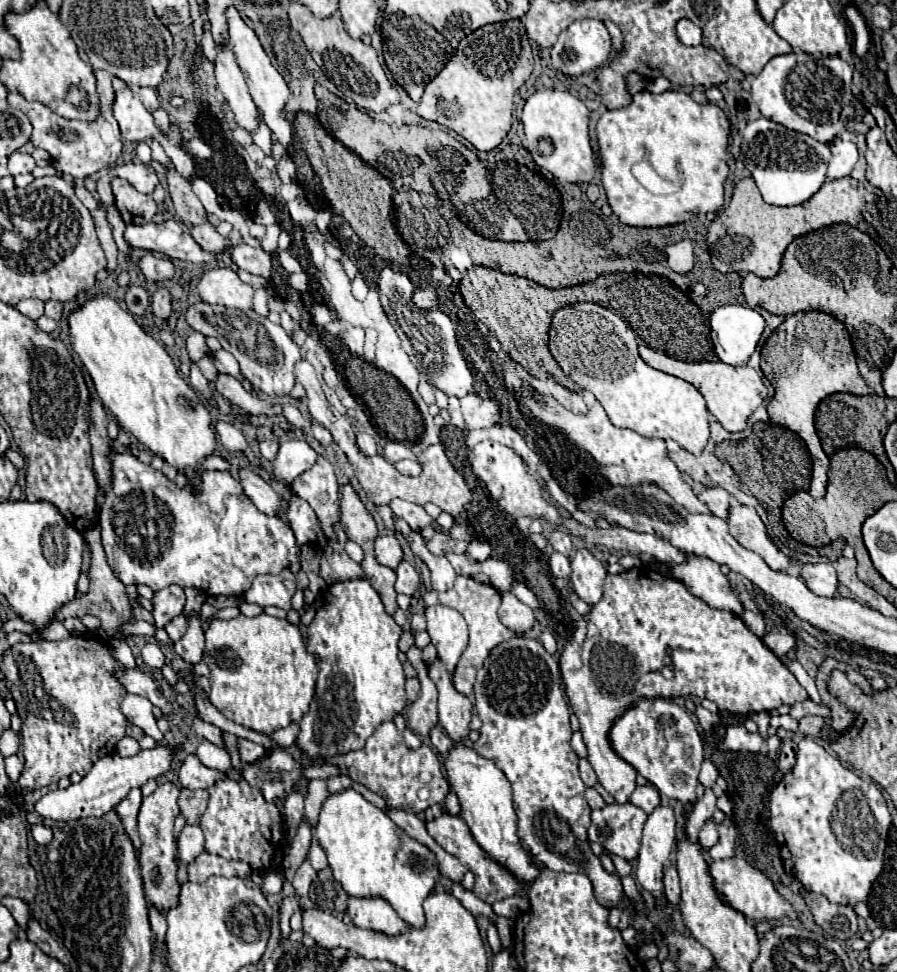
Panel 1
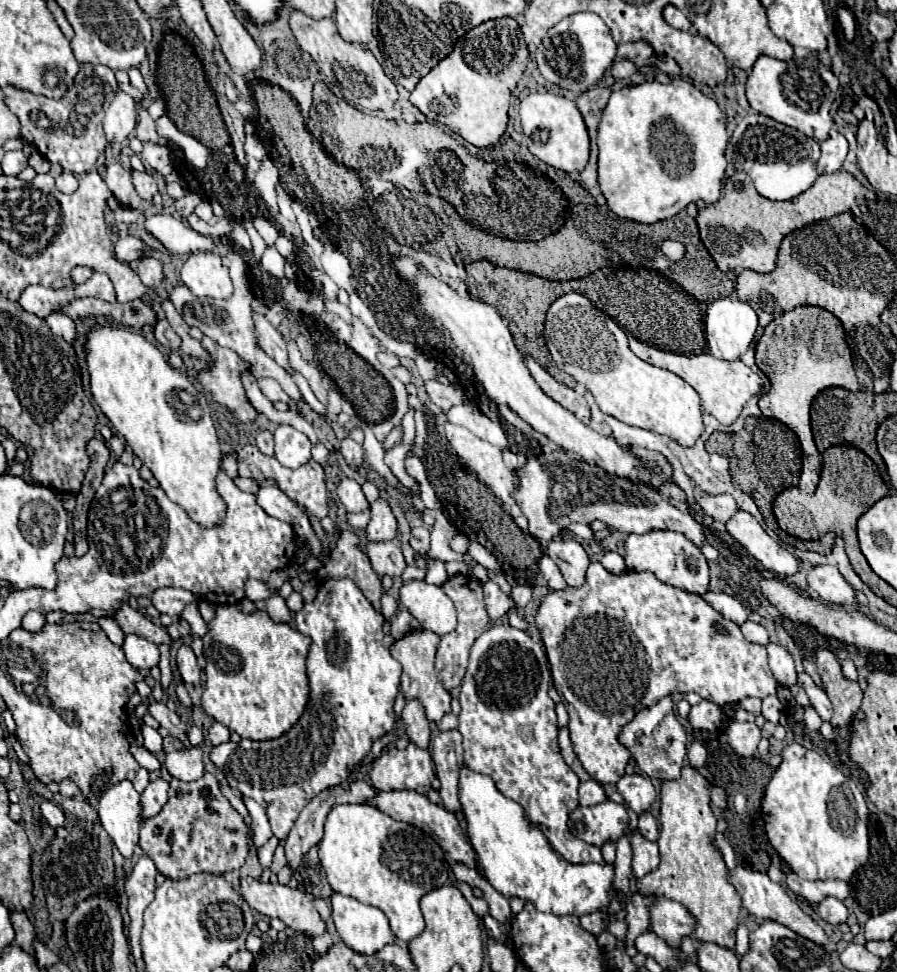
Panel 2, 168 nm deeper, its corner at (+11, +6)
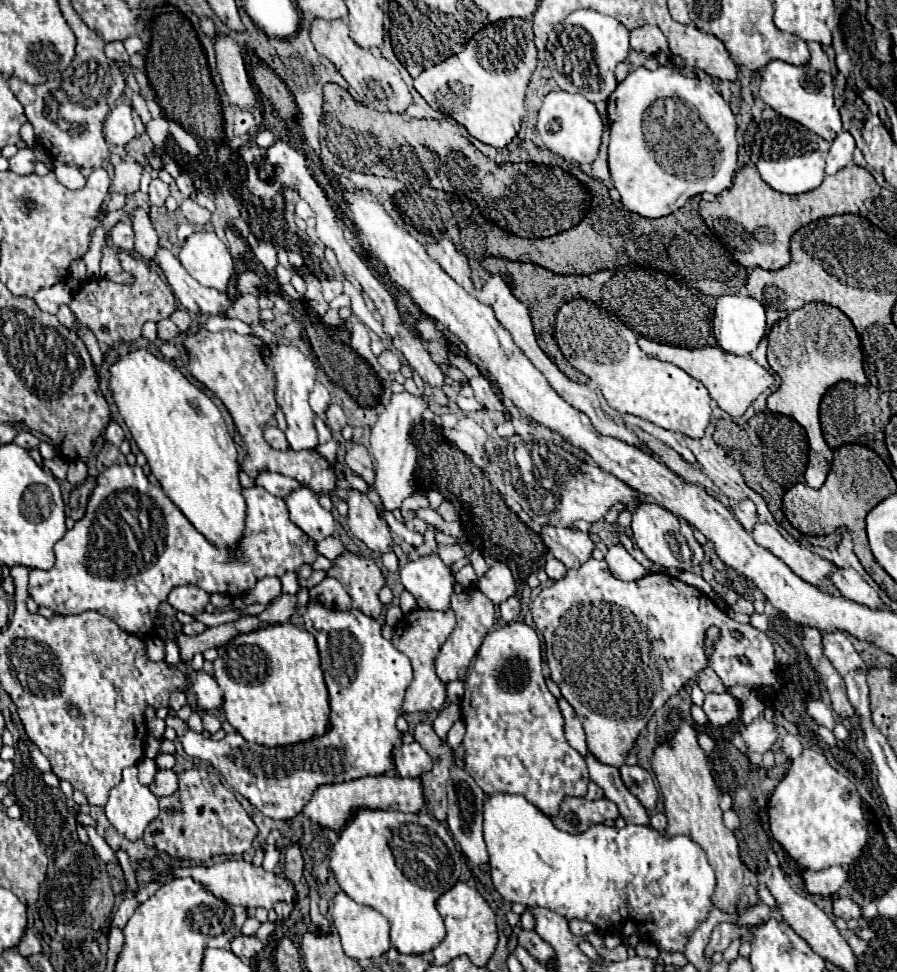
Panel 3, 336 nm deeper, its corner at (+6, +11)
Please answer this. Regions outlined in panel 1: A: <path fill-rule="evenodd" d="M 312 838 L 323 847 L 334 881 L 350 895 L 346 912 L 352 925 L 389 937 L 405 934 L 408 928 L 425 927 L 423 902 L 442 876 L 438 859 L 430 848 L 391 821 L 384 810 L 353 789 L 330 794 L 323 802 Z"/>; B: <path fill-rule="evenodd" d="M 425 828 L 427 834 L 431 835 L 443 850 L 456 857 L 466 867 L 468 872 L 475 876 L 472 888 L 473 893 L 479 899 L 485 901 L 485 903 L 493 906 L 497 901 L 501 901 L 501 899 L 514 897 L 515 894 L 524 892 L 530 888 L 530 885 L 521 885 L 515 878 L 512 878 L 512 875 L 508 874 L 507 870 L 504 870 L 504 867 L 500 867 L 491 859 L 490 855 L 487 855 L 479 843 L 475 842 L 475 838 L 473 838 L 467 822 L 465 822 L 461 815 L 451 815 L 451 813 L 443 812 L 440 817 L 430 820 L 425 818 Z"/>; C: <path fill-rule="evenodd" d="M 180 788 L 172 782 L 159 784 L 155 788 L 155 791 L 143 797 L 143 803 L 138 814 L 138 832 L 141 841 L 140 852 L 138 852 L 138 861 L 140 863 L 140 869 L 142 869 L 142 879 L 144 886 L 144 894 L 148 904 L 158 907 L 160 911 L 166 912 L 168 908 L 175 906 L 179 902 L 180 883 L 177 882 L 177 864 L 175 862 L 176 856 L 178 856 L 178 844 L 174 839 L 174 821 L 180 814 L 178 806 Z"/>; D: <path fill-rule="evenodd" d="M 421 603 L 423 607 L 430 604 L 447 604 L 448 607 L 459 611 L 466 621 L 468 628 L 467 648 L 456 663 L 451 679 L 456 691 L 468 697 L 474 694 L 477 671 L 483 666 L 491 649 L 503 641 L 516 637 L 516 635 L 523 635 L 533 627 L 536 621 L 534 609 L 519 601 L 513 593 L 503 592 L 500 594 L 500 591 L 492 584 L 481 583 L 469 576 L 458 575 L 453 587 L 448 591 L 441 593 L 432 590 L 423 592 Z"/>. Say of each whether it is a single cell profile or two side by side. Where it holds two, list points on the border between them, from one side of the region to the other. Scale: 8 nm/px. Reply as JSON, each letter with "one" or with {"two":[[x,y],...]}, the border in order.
{"A":{"two":[[350,896],[357,898],[379,896],[410,927]]},"B":"one","C":"one","D":{"two":[[501,594],[497,610],[498,618],[517,634]]}}

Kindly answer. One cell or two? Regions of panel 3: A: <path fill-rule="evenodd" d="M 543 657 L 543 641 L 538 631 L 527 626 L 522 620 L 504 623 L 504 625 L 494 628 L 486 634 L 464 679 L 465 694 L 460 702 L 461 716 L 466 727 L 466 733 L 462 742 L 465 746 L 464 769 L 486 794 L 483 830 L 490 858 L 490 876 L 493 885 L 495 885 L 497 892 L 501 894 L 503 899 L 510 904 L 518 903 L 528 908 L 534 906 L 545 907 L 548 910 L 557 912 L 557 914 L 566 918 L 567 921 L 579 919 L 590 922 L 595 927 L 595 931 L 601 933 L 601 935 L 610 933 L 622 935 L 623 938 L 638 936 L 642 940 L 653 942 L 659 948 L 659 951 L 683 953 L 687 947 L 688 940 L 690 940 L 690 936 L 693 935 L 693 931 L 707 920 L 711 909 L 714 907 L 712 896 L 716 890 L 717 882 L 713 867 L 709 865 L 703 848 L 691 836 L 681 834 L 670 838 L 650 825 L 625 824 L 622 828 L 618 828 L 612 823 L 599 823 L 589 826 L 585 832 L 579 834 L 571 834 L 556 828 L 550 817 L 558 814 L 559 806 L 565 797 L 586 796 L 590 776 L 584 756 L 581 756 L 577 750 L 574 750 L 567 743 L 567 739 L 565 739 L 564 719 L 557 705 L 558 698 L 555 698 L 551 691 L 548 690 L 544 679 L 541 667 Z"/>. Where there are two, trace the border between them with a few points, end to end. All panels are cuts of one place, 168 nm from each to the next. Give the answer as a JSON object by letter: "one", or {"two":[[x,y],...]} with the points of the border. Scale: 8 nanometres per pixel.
{"A":{"two":[[486,795],[498,792],[522,795],[550,816]]}}

